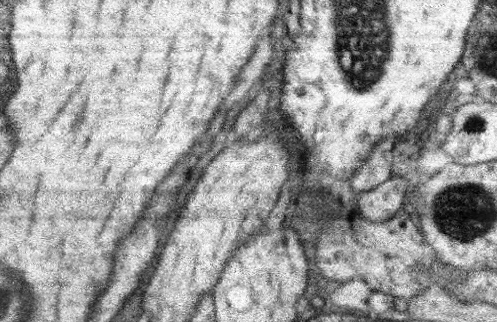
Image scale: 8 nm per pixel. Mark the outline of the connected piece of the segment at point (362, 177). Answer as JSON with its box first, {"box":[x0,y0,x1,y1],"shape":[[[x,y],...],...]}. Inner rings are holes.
{"box":[348,145,392,193],"shape":[[[378,145],[372,147],[372,153],[362,163],[360,169],[354,171],[348,182],[355,193],[362,193],[376,188],[379,184],[386,182],[392,176],[392,166],[388,155]]]}

